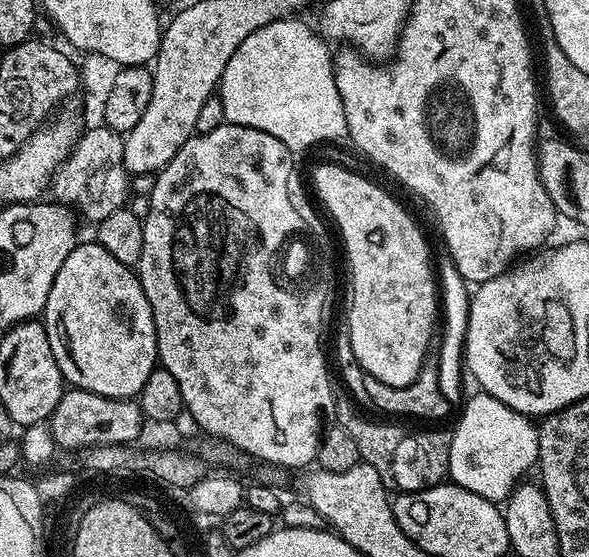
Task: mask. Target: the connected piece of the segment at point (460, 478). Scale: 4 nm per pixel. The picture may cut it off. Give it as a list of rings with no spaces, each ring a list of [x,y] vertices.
[[[483,390],[477,393],[477,396],[469,395],[463,401],[459,409],[460,421],[457,422],[456,429],[451,429],[448,476],[451,483],[482,498],[504,502],[512,489],[525,479],[524,472],[531,468],[533,471],[537,467],[537,425],[521,412],[510,410],[506,402],[498,402],[498,398],[489,396]]]

